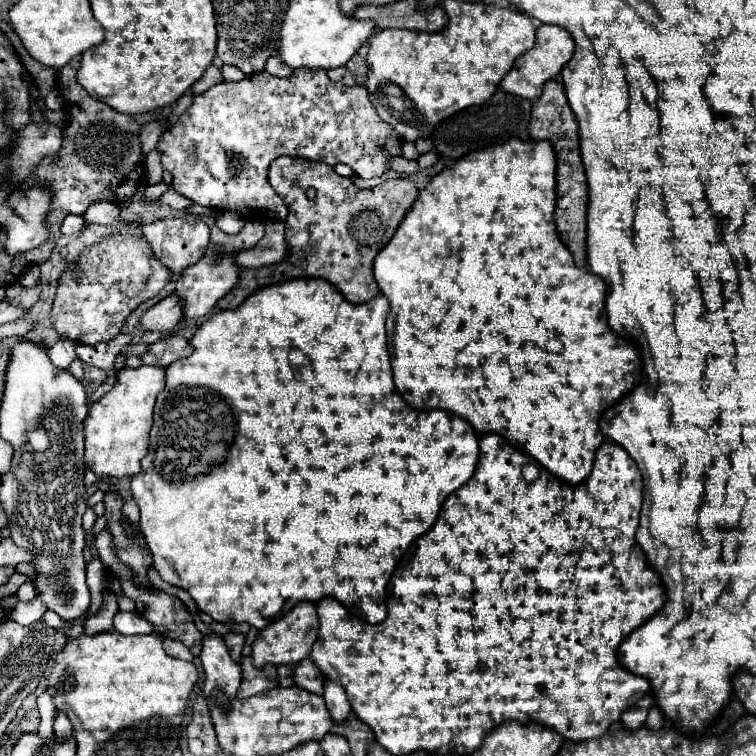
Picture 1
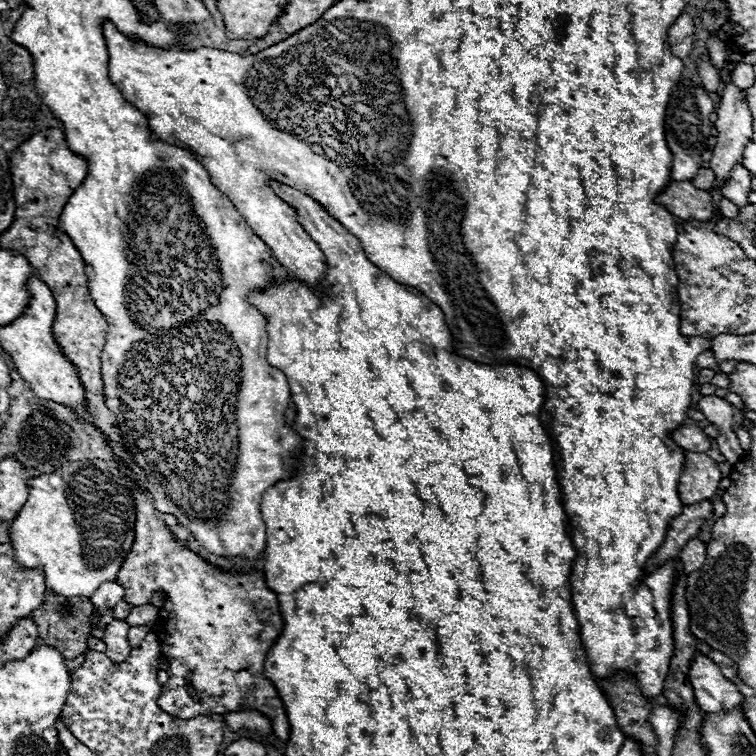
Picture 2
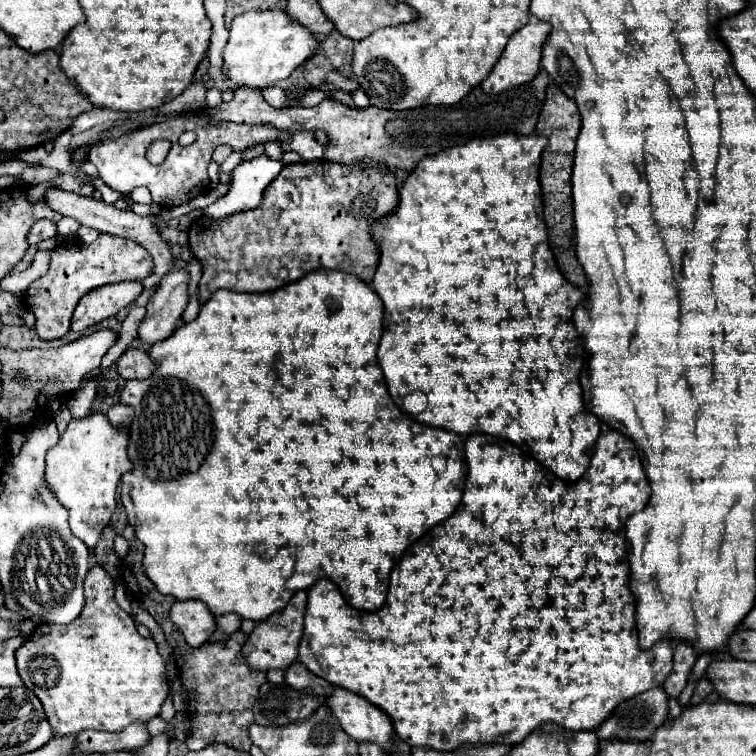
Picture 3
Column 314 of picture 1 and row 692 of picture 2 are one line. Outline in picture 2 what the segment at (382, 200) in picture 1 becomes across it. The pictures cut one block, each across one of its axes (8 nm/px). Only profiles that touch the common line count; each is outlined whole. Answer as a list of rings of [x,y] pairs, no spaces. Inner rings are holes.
[[[134,488],[134,500],[136,540],[116,582],[126,590],[124,602],[130,606],[150,602],[156,590],[166,592],[164,620],[154,626],[170,674],[158,698],[160,708],[178,718],[194,718],[200,712],[258,710],[268,716],[274,736],[286,742],[290,736],[288,718],[276,686],[264,676],[266,652],[282,630],[276,594],[258,572],[228,574],[208,566],[192,550],[176,542],[170,528],[156,518],[150,494]]]

